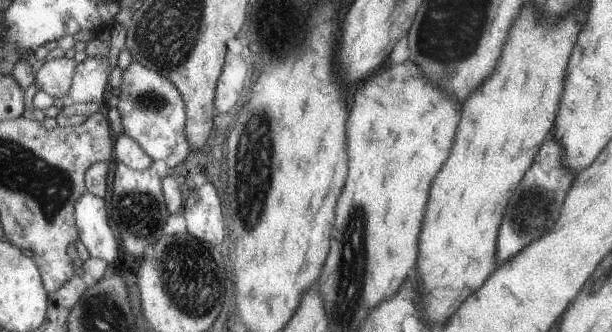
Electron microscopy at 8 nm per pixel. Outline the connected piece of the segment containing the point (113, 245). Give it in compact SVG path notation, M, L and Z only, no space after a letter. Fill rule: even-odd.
M86 192L77 201L76 224L81 244L88 249L91 257L103 259L110 265L118 258L120 244L112 232L104 199Z

